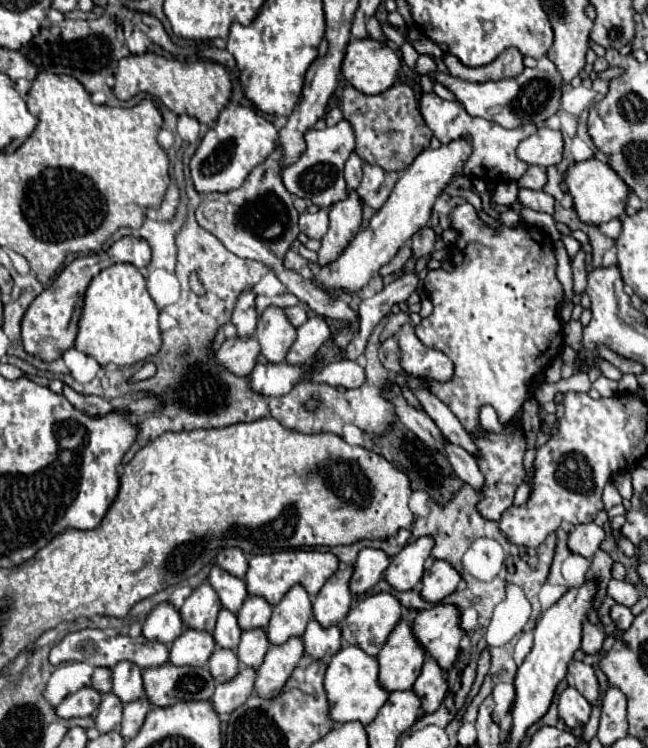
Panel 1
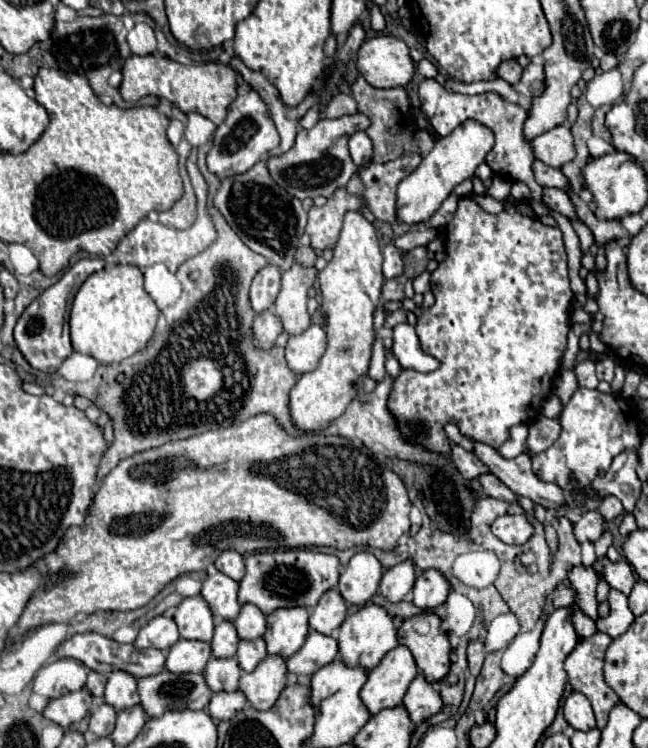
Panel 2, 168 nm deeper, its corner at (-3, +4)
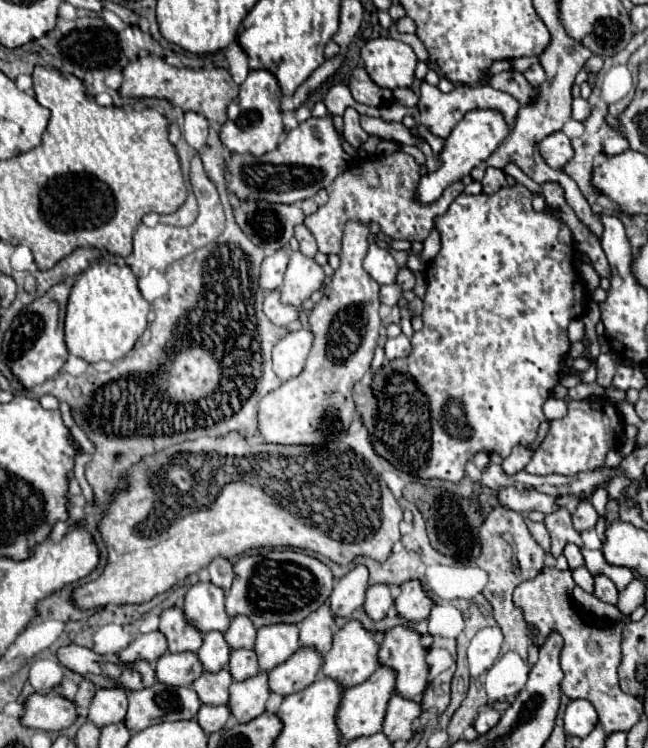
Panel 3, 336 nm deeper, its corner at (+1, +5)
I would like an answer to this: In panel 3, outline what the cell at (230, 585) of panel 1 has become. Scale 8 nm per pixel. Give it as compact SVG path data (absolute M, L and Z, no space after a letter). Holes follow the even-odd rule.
M212 583L192 585L184 597L182 611L186 621L200 633L224 633L230 625L230 617L224 611L224 591Z

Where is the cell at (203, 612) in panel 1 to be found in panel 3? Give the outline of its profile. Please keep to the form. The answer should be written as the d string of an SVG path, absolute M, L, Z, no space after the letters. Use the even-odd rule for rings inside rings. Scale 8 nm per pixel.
M170 607L162 611L160 615L160 631L168 639L168 651L170 653L182 653L182 651L198 651L202 645L202 633L188 625L188 621L182 615L182 609Z

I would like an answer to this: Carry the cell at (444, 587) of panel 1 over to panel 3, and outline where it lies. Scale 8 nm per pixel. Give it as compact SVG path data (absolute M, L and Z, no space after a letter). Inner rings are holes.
M406 581L400 587L400 595L394 599L394 607L398 615L404 621L414 621L414 623L428 619L432 605L434 605L432 599L424 593L418 581Z

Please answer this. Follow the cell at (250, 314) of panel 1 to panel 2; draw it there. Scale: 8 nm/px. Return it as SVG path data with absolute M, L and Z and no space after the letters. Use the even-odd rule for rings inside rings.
M272 264L262 268L254 276L252 286L250 286L250 304L256 314L268 310L274 304L274 300L280 292L280 276L282 276L282 272Z

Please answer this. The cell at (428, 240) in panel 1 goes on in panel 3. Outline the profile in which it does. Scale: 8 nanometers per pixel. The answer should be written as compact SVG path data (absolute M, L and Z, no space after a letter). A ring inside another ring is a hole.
M408 267L400 269L398 277L396 277L396 283L402 287L402 291L412 291L414 289L414 273Z

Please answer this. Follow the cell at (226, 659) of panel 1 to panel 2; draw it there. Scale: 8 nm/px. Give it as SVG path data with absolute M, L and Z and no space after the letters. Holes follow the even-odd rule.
M210 658L208 666L204 670L206 684L210 686L212 692L238 690L240 674L242 674L242 668L238 666L238 662L234 658L222 658L222 660Z

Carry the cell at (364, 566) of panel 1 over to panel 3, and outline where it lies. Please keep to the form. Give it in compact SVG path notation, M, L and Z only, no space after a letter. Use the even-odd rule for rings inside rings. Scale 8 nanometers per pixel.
M358 565L348 575L334 583L330 595L330 609L336 617L350 617L352 611L360 609L368 589L368 569Z

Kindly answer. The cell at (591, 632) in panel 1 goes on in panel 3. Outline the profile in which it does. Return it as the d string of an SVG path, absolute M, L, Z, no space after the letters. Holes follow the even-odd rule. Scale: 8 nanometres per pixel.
M568 543L568 545L564 547L564 555L566 555L566 559L568 559L570 569L576 569L576 567L582 567L582 565L584 565L582 553L580 553L580 549L578 549L574 543Z

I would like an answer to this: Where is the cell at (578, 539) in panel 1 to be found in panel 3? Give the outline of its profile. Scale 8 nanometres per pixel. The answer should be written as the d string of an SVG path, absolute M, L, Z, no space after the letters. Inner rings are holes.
M582 501L576 509L576 513L572 513L572 523L574 523L574 529L576 531L586 531L586 529L594 529L598 521L598 513L596 509L592 507L590 501Z

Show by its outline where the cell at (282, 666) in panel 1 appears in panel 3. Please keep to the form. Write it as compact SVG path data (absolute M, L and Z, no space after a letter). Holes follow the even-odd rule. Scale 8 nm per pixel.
M258 673L246 681L234 681L230 685L228 707L238 723L248 723L264 713L264 705L270 697L266 673Z

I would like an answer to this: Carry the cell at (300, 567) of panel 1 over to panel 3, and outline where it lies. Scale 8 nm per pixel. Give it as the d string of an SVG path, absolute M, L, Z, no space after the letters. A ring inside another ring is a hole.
M262 551L236 561L234 583L226 595L226 613L230 617L246 615L256 629L274 623L298 625L328 601L332 587L330 569L318 559L300 551Z

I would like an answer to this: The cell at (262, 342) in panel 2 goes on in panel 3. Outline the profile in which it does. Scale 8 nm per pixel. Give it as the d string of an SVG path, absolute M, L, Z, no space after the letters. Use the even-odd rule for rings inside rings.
M268 291L264 299L264 315L276 323L276 325L290 325L294 319L298 319L298 309L290 307L280 301L280 291Z

